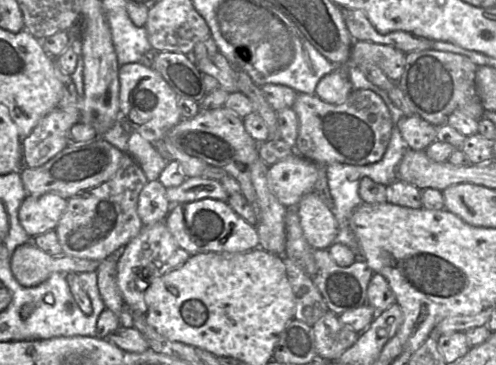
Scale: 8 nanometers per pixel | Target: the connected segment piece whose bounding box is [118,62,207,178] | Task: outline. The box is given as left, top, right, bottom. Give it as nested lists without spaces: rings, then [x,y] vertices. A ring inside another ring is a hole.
[[[140,62],[121,65],[118,74],[119,107],[122,119],[129,123],[133,131],[148,140],[166,161],[178,162],[186,178],[201,177],[207,163],[165,142],[167,132],[183,118],[177,105],[178,97],[162,75],[154,69],[143,66]]]

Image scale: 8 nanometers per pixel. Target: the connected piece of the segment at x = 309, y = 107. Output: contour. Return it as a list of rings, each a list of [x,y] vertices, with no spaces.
[[[355,90],[341,105],[329,104],[315,94],[297,93],[292,106],[299,120],[295,153],[327,166],[334,162],[367,165],[384,156],[391,138],[392,119],[383,99],[371,90]]]

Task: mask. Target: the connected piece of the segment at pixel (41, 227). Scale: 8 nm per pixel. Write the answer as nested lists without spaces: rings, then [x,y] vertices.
[[[55,193],[27,195],[18,210],[18,220],[32,238],[55,230],[66,209],[68,199]]]

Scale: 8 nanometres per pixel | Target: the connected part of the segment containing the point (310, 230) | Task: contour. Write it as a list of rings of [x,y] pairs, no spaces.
[[[315,191],[302,197],[298,214],[303,234],[314,249],[328,249],[334,243],[338,234],[336,217]]]

